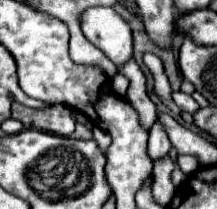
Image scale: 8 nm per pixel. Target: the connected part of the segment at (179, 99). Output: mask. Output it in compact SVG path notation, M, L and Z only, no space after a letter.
M172 92L172 98L174 102L180 106L182 112L188 112L188 114L194 114L200 106L196 104L196 100L190 96L190 94L184 94L184 92Z

